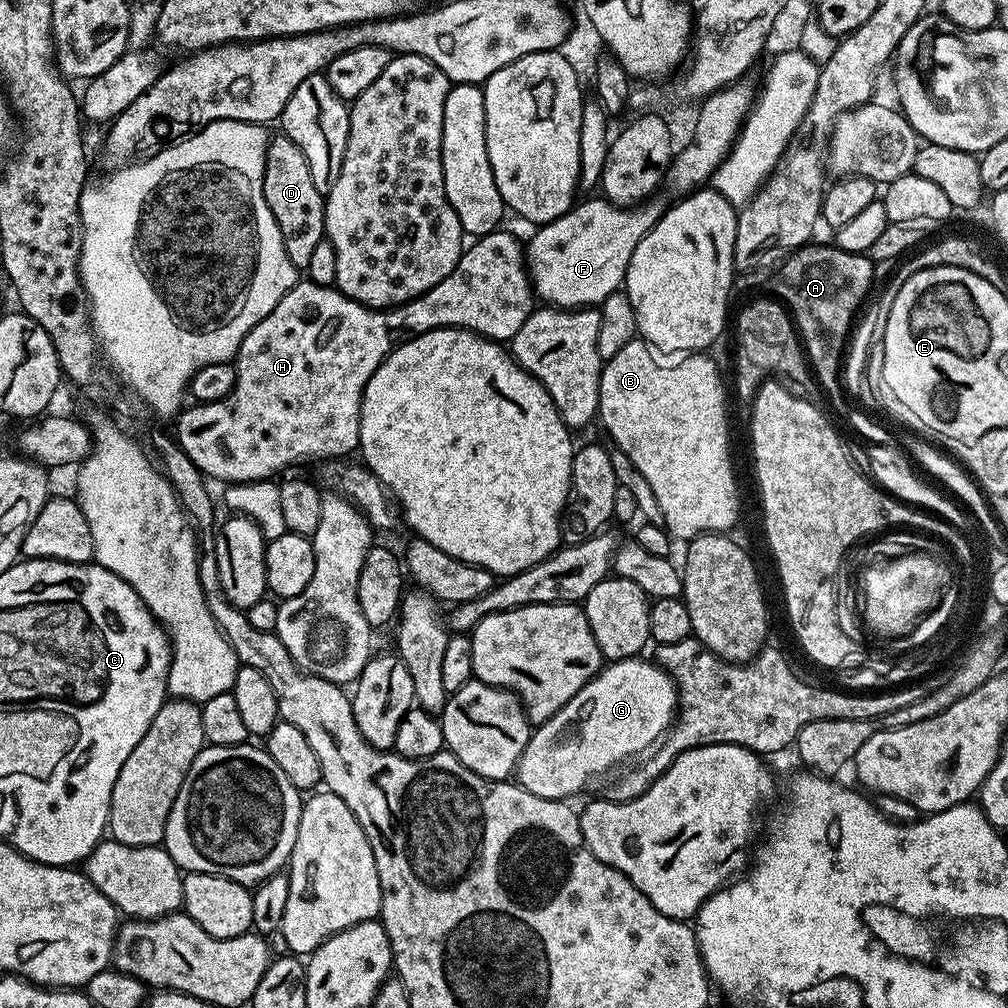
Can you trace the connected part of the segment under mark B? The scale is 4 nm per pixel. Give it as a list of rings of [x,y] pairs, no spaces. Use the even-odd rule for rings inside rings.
[[[637,338],[626,342],[626,346],[601,367],[599,423],[604,423],[613,440],[611,443],[620,448],[622,454],[634,462],[638,474],[650,482],[669,536],[687,542],[706,532],[727,533],[740,516],[740,492],[736,489],[732,456],[728,453],[728,396],[724,393],[720,368],[708,354],[685,355],[669,368],[652,364],[652,356],[653,349]]]

